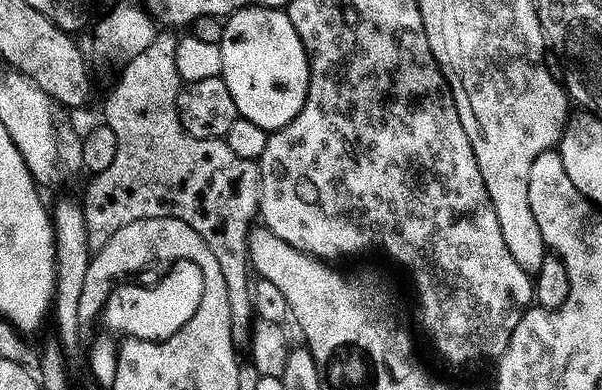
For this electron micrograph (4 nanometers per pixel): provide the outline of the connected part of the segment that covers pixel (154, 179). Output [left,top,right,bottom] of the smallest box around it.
[84,31,262,354]

